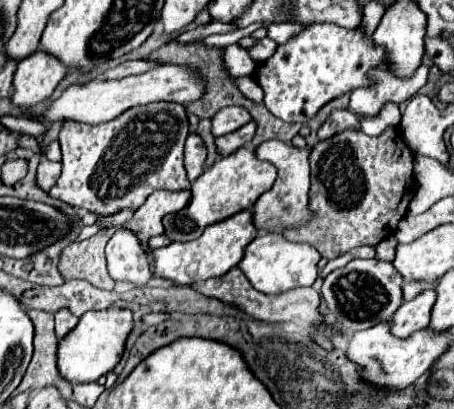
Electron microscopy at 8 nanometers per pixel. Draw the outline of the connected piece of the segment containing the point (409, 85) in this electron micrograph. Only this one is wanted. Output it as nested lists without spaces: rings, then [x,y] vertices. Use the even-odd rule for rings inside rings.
[[[421,65],[411,79],[399,79],[383,67],[373,67],[367,75],[369,85],[359,87],[351,93],[349,111],[357,115],[375,115],[387,101],[399,105],[401,101],[415,95],[425,85],[427,77],[429,77],[427,65]]]

